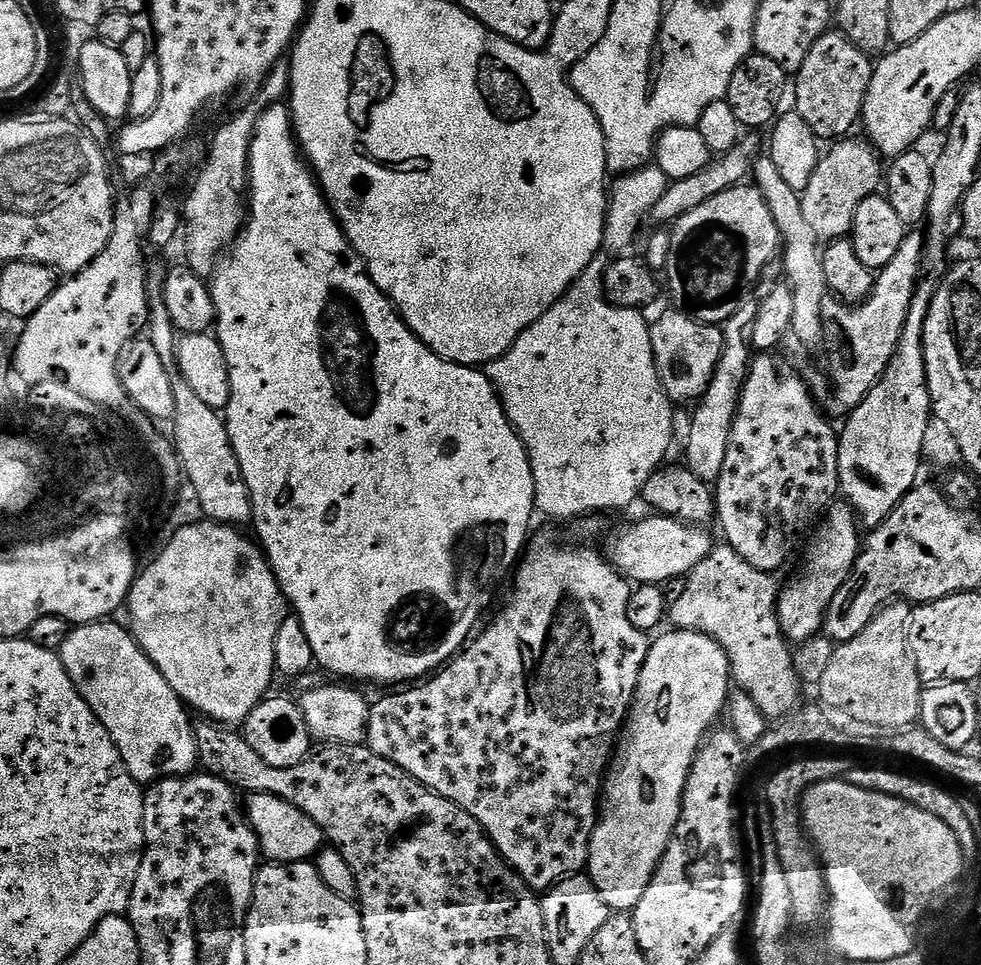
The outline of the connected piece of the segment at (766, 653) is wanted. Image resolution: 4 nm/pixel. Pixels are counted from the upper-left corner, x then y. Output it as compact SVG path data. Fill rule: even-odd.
M722 544L713 547L712 552L685 577L682 597L671 603L668 620L679 631L704 633L714 637L726 650L731 666L731 679L739 691L744 691L762 714L772 722L787 716L799 705L800 690L804 688L795 668L789 643L784 639L781 624L777 618L777 602L780 584L769 572L750 565L737 551Z

